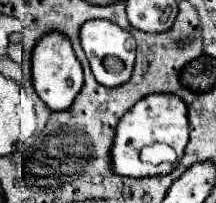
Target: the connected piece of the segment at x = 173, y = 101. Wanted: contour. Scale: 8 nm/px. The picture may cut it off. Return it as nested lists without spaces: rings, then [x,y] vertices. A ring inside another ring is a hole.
[[[152,93],[144,99],[140,99],[118,123],[116,139],[114,139],[114,147],[112,147],[114,173],[124,175],[124,177],[152,177],[152,175],[170,173],[178,165],[178,159],[184,155],[184,149],[188,145],[188,135],[190,135],[188,111],[186,111],[186,103],[180,101],[178,95]],[[154,143],[170,145],[176,151],[178,159],[174,163],[160,163],[160,165],[150,165],[150,163],[140,161],[142,147],[154,145]]]

